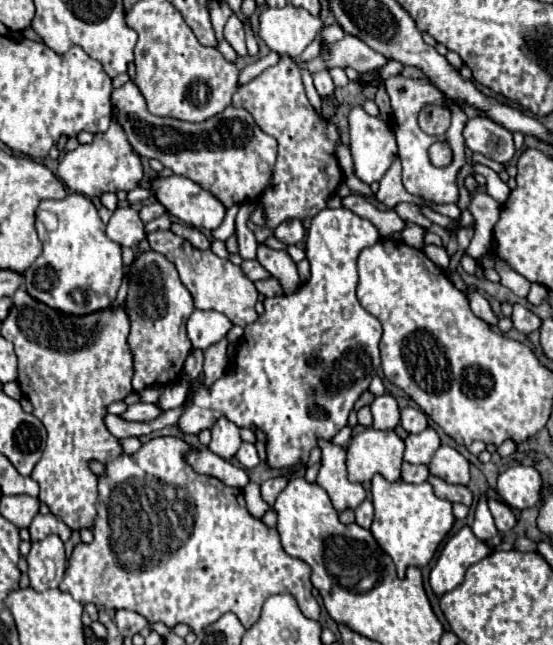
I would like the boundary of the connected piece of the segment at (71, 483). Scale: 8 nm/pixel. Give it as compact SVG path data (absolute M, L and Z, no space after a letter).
M23 288L13 294L13 308L3 320L1 336L15 346L15 354L19 358L19 388L25 398L33 404L33 414L47 428L47 448L43 458L35 464L31 478L39 484L39 500L45 502L51 514L59 516L71 530L79 530L83 526L93 526L95 522L95 502L97 502L97 476L89 470L89 460L107 462L119 454L123 454L121 444L115 436L109 434L103 416L107 414L107 406L111 402L119 402L131 394L131 376L133 376L133 358L127 344L129 336L129 318L119 306L117 312L111 308L89 314L89 316L67 316L67 320L49 310L49 306L33 300Z

